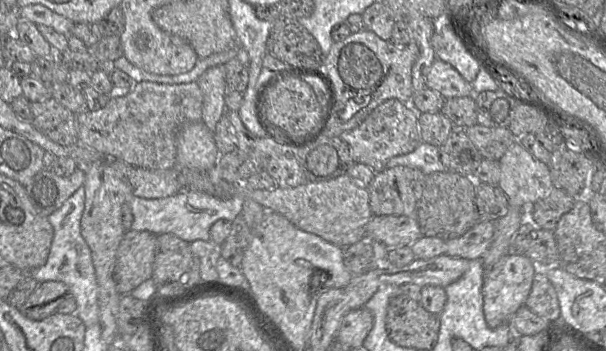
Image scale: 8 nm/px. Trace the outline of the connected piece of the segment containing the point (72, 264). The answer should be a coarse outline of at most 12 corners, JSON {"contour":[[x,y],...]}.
{"contour":[[85,188],[48,216],[44,265],[23,272],[65,283],[85,326],[99,323],[98,285],[81,234]]}

